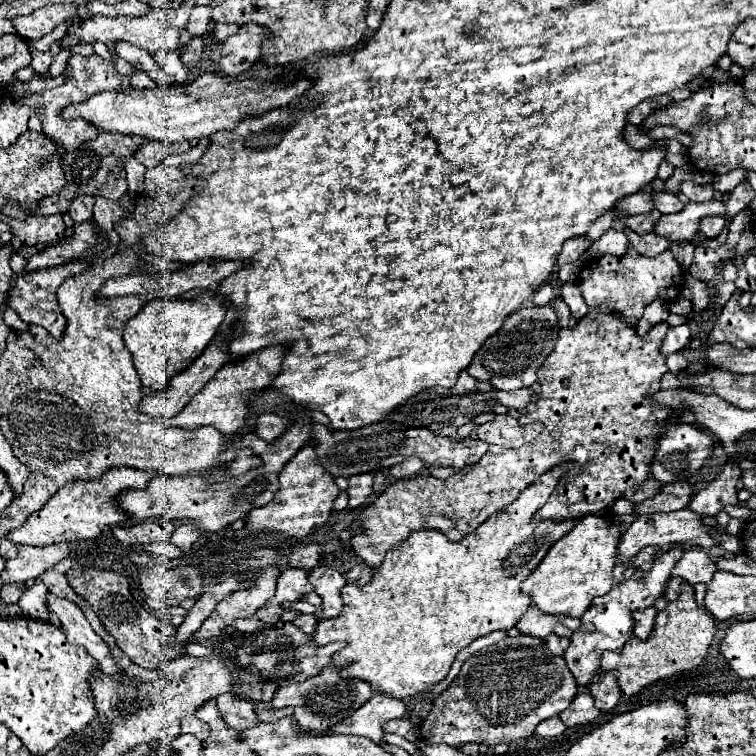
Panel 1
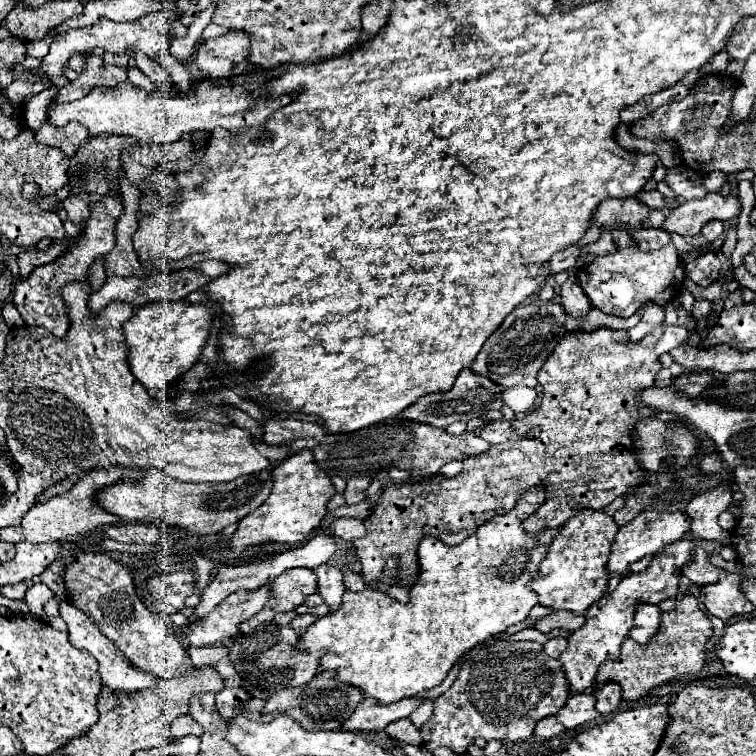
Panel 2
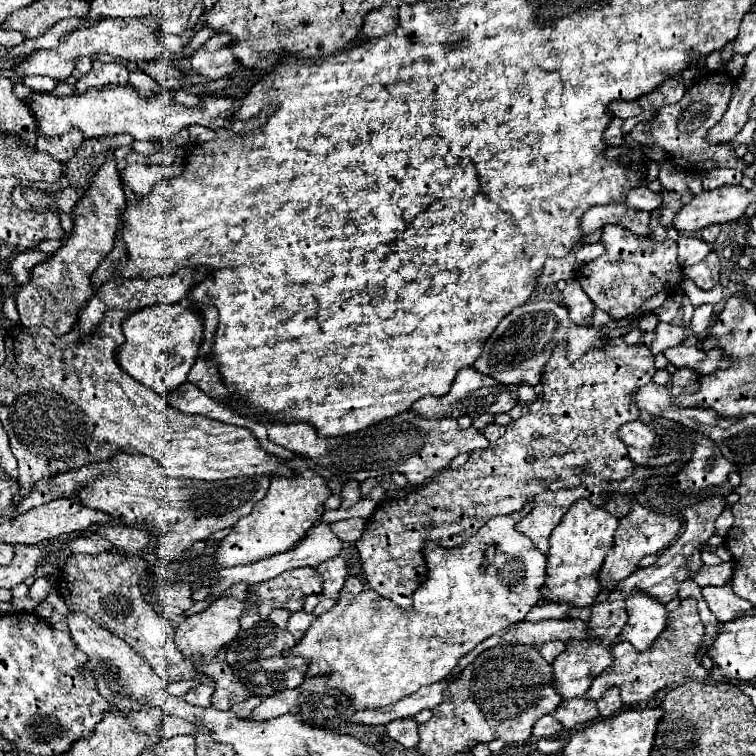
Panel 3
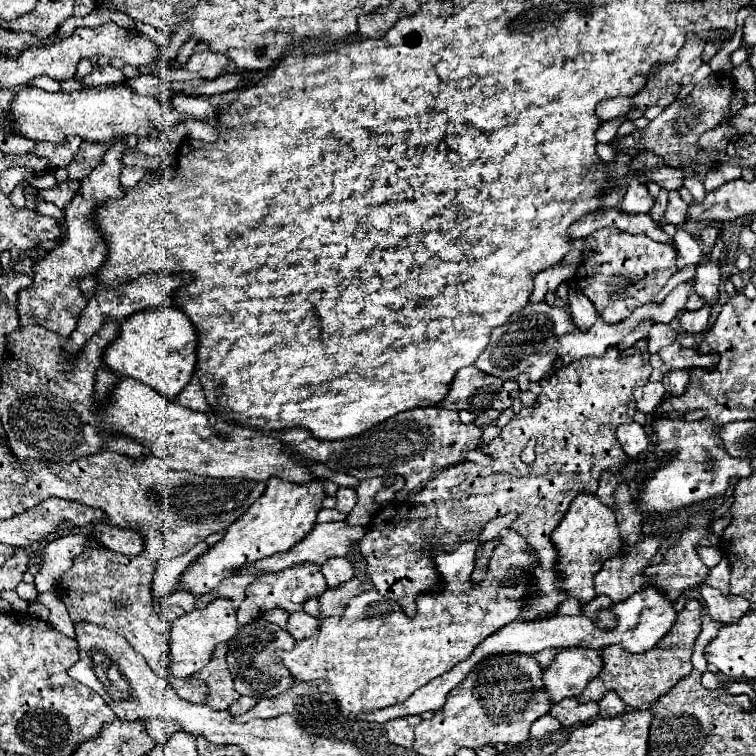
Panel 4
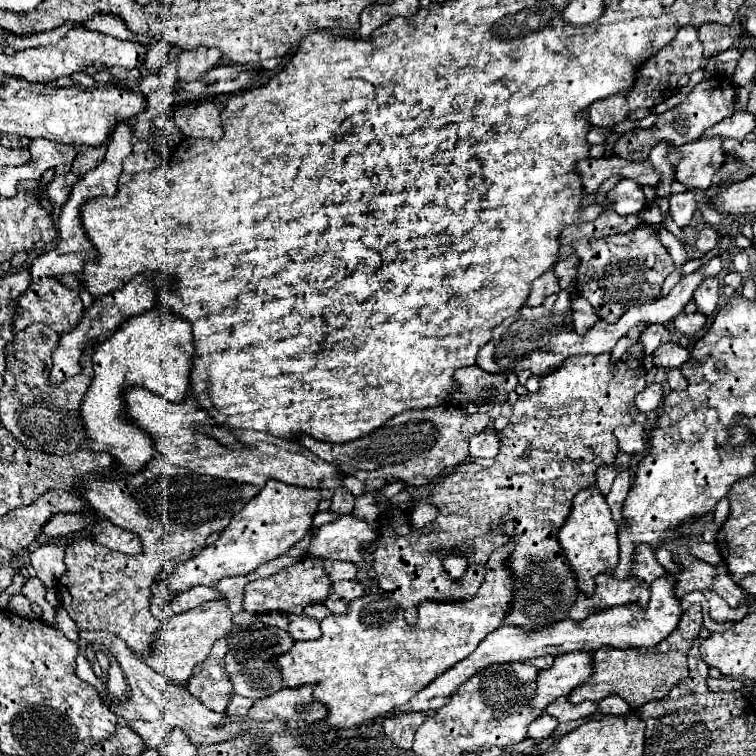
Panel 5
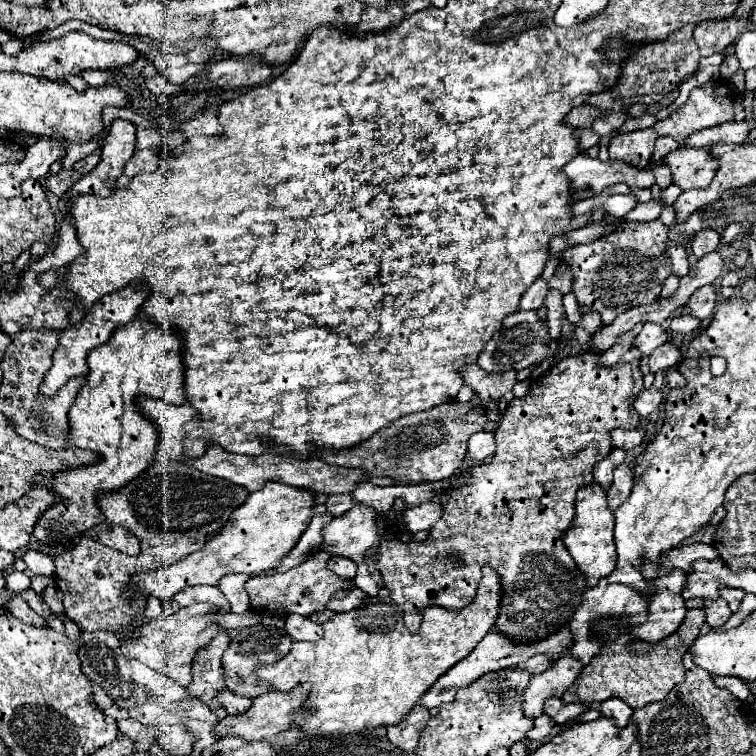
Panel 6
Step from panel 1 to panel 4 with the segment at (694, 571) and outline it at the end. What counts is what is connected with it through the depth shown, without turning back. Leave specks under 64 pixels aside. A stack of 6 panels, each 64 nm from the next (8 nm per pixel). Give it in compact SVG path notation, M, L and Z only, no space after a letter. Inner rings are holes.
M722 558L718 566L710 568L708 580L704 580L704 584L710 584L712 588L722 590L724 594L730 592L730 564L728 564L726 558Z

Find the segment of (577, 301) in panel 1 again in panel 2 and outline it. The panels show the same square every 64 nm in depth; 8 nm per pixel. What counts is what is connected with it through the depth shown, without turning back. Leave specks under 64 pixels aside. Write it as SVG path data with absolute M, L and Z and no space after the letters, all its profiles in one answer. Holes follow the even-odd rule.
M572 276L568 278L564 284L562 284L562 290L560 290L560 298L562 298L562 306L566 310L566 314L570 316L584 316L590 312L592 304L588 302L584 290L580 288L578 280Z

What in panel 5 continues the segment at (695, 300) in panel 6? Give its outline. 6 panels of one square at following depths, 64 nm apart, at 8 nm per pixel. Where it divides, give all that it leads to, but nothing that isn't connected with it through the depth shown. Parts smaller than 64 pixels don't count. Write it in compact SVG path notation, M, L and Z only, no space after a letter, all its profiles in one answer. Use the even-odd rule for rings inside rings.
M708 276L708 280L704 280L704 284L700 284L700 288L696 288L694 292L694 300L698 306L698 312L702 314L712 314L714 306L718 306L720 300L720 284L718 278Z

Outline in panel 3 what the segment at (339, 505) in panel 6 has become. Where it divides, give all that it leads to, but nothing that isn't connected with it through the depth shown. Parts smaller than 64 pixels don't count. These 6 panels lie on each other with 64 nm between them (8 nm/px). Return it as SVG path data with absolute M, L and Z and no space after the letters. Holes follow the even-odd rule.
M348 480L342 488L342 508L350 508L360 500L360 482L358 480Z

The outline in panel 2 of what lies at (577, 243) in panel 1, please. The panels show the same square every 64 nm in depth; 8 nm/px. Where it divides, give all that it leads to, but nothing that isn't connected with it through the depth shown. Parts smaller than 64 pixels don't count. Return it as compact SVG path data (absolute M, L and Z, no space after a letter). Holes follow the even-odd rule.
M572 244L572 246L556 252L556 254L550 258L552 276L556 276L558 272L562 272L562 270L566 270L566 268L574 267L578 256L580 256L580 246L578 246L578 244Z

